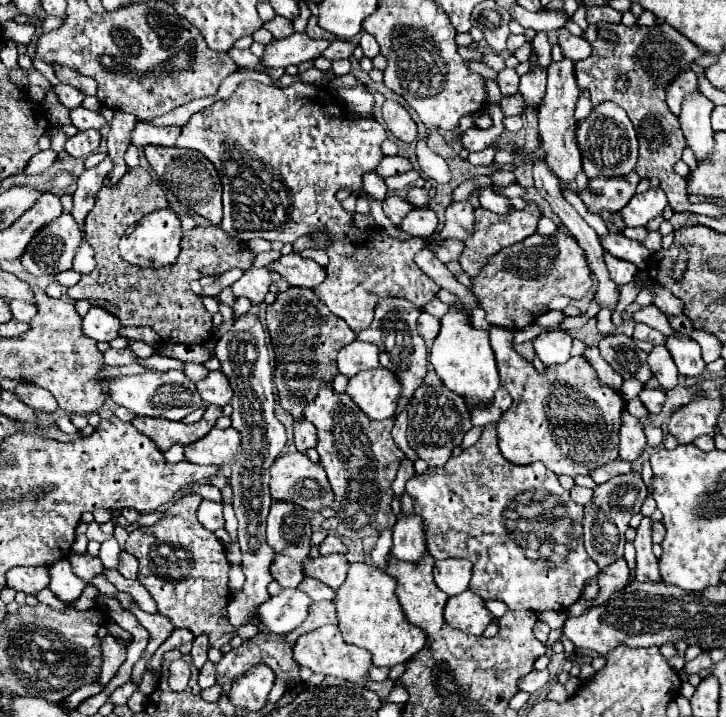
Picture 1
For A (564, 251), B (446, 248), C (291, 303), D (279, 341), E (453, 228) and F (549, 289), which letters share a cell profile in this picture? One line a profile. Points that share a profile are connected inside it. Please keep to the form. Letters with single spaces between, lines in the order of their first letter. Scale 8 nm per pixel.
A F
B
C D
E

